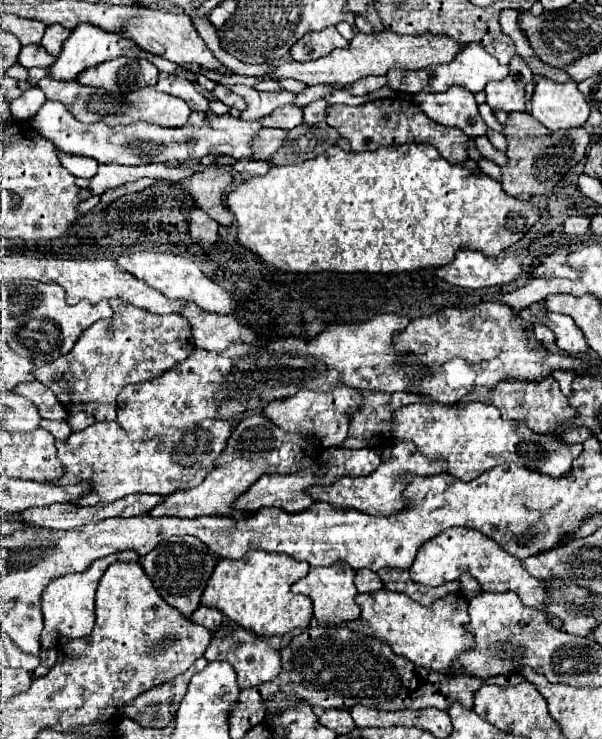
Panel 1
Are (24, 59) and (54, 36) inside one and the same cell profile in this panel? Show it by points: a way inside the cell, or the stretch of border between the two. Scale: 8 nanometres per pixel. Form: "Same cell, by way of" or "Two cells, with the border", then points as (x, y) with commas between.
Two cells, with the border (40, 44), (47, 50), (47, 53), (50, 53), (51, 55), (53, 55), (53, 57), (56, 58)

